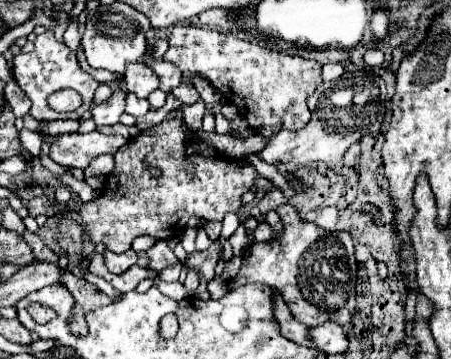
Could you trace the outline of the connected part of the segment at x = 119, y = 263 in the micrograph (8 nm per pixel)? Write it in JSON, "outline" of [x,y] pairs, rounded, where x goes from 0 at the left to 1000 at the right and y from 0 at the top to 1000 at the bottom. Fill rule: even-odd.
{"outline":[[[295,691],[282,696],[282,702],[273,702],[273,708],[255,708],[246,696],[233,696],[228,719],[233,719],[233,741],[251,763],[273,763],[282,747],[290,747],[295,735],[304,735],[304,708],[299,708]]]}

